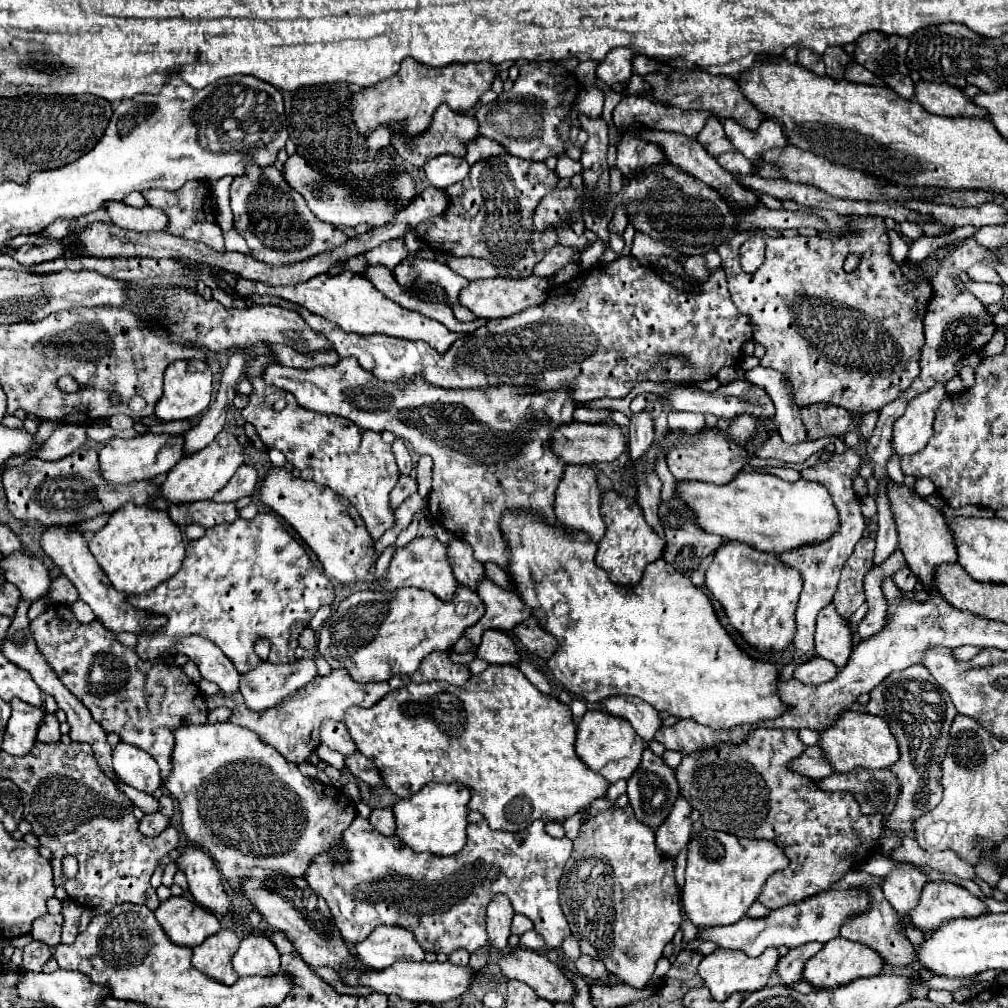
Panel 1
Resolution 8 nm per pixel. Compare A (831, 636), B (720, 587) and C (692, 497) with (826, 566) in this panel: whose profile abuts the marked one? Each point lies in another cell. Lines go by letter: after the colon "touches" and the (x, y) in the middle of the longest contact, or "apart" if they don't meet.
A: touches (815, 627)
B: touches (798, 597)
C: touches (836, 514)

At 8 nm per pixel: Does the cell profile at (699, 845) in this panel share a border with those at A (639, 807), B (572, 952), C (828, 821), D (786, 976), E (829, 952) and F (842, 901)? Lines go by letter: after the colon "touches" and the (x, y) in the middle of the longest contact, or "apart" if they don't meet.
A: apart
B: apart
C: touches (756, 838)
D: apart
E: apart
F: touches (723, 925)

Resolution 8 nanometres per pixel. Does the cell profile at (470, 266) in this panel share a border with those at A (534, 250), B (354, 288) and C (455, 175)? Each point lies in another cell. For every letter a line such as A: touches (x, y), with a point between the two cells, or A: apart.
A: touches (479, 257)
B: apart
C: apart

